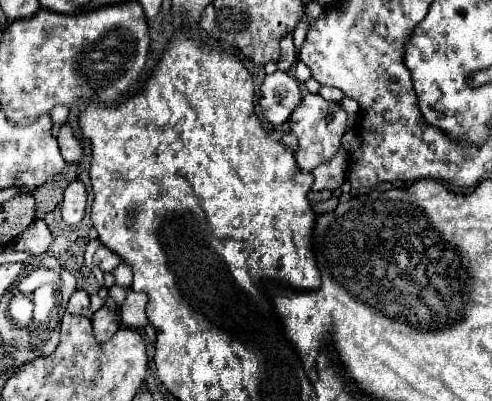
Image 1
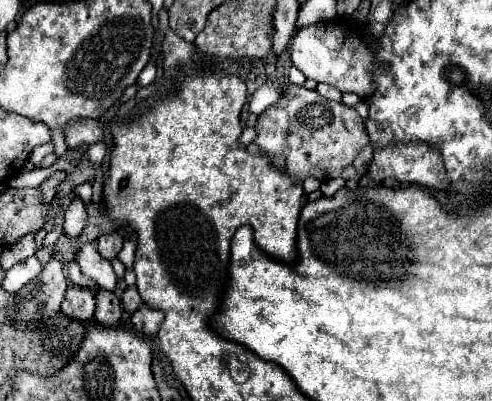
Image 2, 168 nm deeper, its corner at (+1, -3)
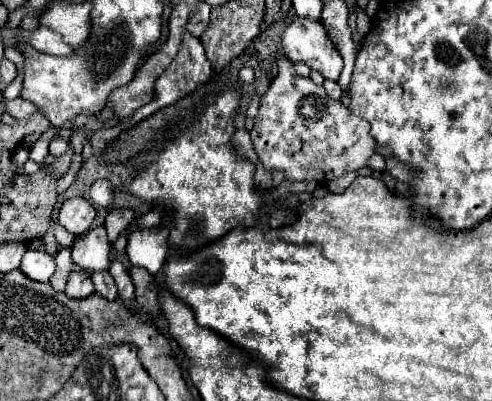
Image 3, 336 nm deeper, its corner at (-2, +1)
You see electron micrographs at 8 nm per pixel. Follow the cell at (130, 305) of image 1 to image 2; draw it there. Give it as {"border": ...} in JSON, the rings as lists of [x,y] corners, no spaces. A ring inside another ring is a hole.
{"border":[[[130,287],[130,289],[124,291],[122,305],[124,305],[124,311],[128,311],[128,313],[134,313],[134,311],[140,309],[140,305],[142,305],[142,297],[140,297],[140,293],[138,293],[136,287]]]}

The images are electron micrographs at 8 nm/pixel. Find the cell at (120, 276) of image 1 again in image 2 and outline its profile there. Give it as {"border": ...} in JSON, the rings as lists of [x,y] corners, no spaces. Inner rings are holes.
{"border":[[[134,239],[124,241],[124,247],[122,247],[120,255],[118,255],[118,259],[126,265],[126,269],[132,269],[132,267],[134,267],[134,247],[136,247]]]}

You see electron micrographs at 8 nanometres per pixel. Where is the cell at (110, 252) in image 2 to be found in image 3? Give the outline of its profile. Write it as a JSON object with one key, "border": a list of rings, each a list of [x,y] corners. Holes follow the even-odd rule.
{"border":[[[113,209],[105,219],[105,229],[109,235],[109,241],[113,243],[117,235],[133,221],[133,209]]]}

